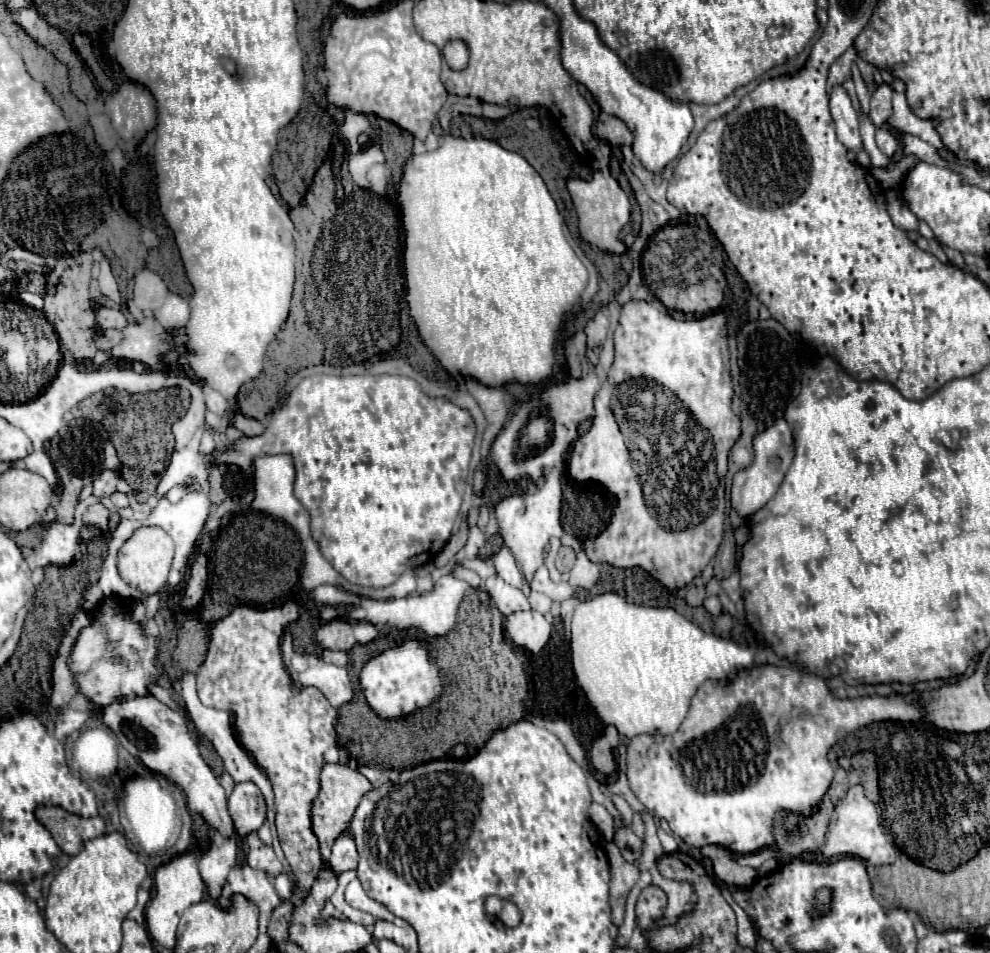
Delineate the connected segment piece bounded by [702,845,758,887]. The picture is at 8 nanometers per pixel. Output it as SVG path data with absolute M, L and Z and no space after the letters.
M708 845L702 847L702 855L712 859L714 863L714 873L718 879L722 879L728 885L742 885L748 887L754 883L754 879L758 877L758 871L752 867L742 867L738 865L732 857L730 851L726 847L720 845Z

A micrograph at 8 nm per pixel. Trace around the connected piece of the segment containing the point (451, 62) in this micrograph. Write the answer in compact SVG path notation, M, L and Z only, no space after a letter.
M456 39L456 41L446 43L446 47L442 49L442 53L444 53L444 59L446 59L446 63L448 63L450 69L454 69L454 71L466 69L470 53L468 53L468 47L466 47L464 41Z

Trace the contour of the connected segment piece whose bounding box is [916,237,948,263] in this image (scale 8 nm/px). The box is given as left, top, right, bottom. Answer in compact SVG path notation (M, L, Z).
M920 237L916 243L918 243L918 247L922 247L924 251L928 251L928 253L936 255L942 263L946 263L946 261L948 261L948 259L946 259L946 255L944 255L942 245L940 245L936 239L924 239L924 237Z

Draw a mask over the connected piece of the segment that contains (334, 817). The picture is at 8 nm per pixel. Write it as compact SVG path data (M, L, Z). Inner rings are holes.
M324 765L322 767L322 777L320 777L320 791L318 791L318 797L312 801L312 831L320 843L320 853L322 853L322 859L330 859L330 847L332 843L336 841L336 837L350 825L352 817L354 817L354 811L360 803L360 799L372 789L370 781L346 767L346 765Z

